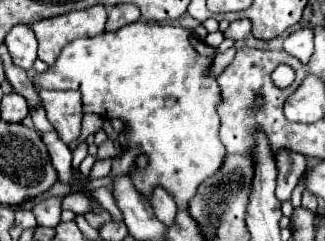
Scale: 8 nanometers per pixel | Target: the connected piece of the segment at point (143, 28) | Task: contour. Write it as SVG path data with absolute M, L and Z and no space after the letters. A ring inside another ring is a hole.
M138 20L136 24L126 24L116 32L100 32L92 38L70 42L62 50L56 64L52 64L46 72L36 74L32 82L36 90L80 90L84 112L106 118L122 118L130 128L130 146L140 146L142 154L150 158L148 168L132 172L136 190L148 198L152 188L162 184L174 196L178 210L186 210L200 182L214 174L226 156L224 144L218 138L220 118L216 114L216 106L222 100L220 88L216 78L208 76L214 56L216 48L194 38L194 34L182 26Z

